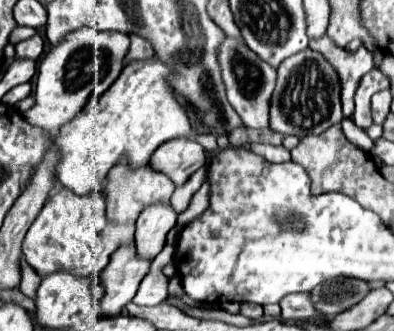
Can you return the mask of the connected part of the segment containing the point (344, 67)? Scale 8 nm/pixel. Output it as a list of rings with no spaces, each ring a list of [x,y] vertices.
[[[328,36],[312,40],[310,48],[320,52],[334,66],[334,70],[338,70],[338,78],[342,82],[342,114],[344,118],[350,118],[354,114],[354,94],[358,90],[358,82],[366,72],[374,68],[370,52],[364,46],[360,46],[358,52],[348,54],[344,48],[338,48]]]

